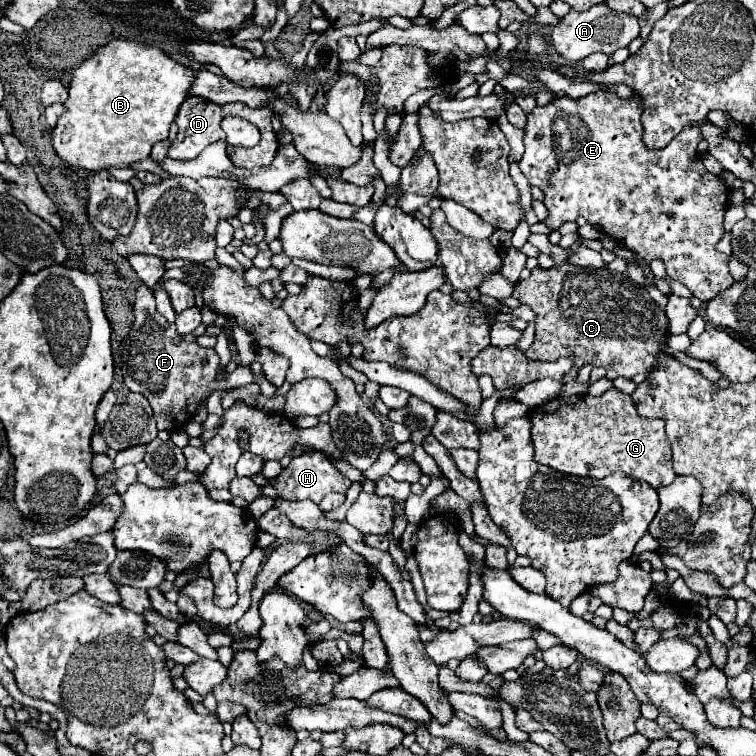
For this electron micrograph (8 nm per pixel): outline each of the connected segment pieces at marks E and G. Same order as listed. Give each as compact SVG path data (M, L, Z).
M600 91L584 99L558 97L546 107L536 107L524 129L526 151L518 163L520 171L528 177L530 185L538 185L546 193L544 203L548 219L544 223L552 231L558 231L566 221L584 217L590 225L604 229L606 235L634 251L646 263L662 259L672 279L686 285L700 301L712 301L734 283L728 271L728 255L714 249L724 235L722 219L728 207L728 189L724 181L706 171L704 163L698 159L696 145L702 137L696 125L686 125L668 147L648 151L642 141L642 109L642 99L638 95L620 99L614 91Z
M610 389L602 397L578 395L564 397L564 401L556 397L532 409L528 417L532 421L534 459L556 471L594 479L622 471L632 479L646 481L654 489L670 485L676 477L664 421L638 415L630 395L618 389Z

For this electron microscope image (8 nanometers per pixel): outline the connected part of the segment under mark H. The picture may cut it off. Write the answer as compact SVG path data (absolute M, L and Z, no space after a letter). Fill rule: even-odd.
M308 451L300 457L294 457L288 467L276 477L274 487L280 491L282 499L302 501L310 499L320 503L328 493L346 493L350 487L350 479L346 479L334 463L320 451Z

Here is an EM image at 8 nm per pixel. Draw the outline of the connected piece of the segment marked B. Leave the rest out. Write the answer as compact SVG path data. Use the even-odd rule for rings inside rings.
M114 39L102 47L96 55L86 59L72 73L70 97L64 103L66 111L52 129L52 147L60 159L68 165L84 171L108 171L110 167L126 169L138 161L148 159L154 143L168 139L170 123L174 121L182 101L188 97L188 85L192 85L190 69L172 61L156 47Z

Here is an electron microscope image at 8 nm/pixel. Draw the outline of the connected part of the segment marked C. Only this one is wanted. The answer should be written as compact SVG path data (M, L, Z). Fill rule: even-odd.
M568 263L554 265L550 269L536 267L526 281L516 283L512 293L520 303L526 303L536 313L536 341L526 353L530 361L558 361L560 357L574 357L572 369L564 375L562 381L576 379L580 367L590 363L594 367L612 367L620 377L632 379L636 373L648 373L658 369L658 355L668 353L664 339L668 335L668 317L656 305L656 301L626 275L614 273L608 267L602 269L584 269Z

